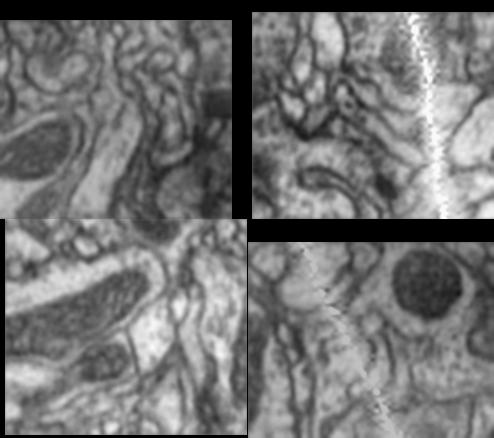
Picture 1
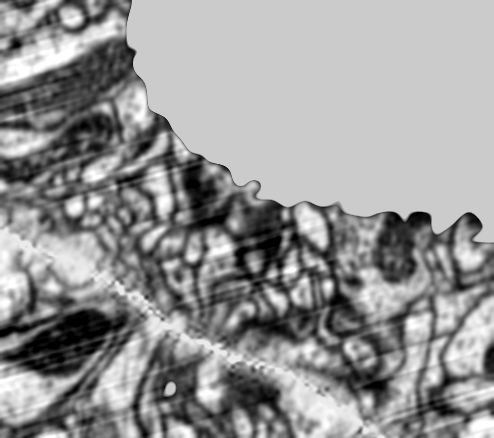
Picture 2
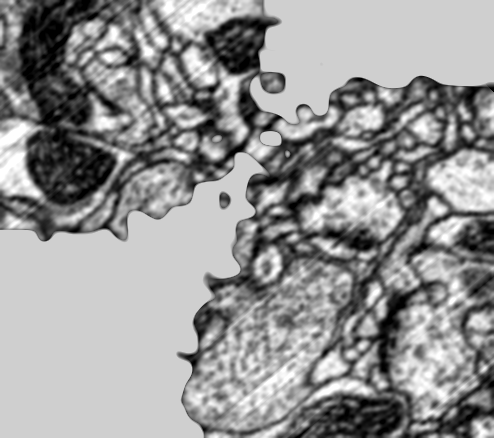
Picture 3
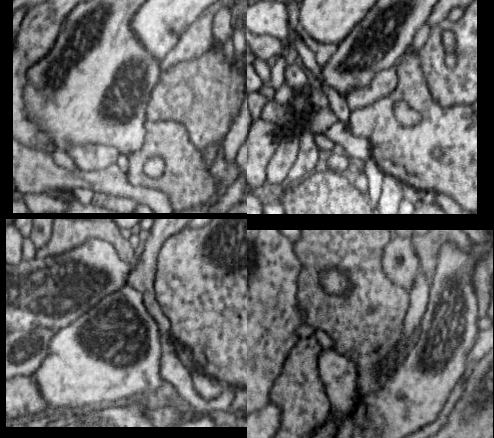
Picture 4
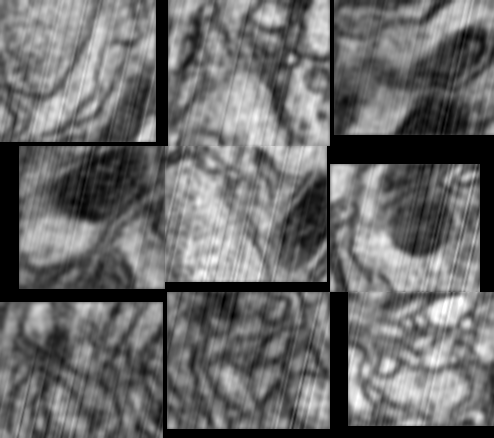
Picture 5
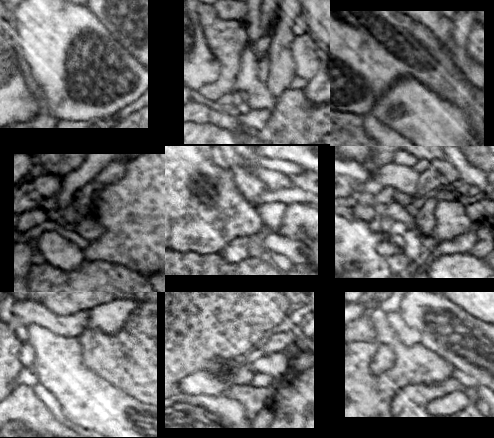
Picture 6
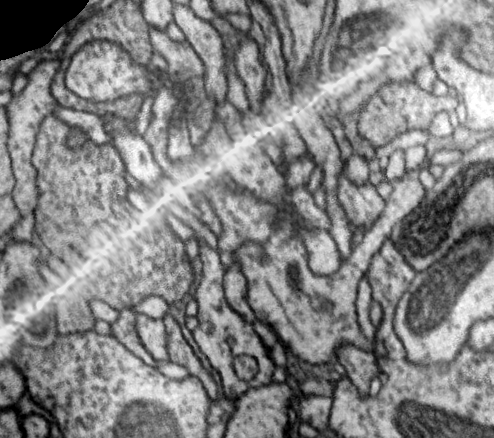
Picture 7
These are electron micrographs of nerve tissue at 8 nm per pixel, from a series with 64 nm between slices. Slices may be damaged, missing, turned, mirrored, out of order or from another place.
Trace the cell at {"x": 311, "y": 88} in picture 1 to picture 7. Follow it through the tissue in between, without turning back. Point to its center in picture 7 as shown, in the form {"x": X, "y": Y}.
{"x": 139, "y": 162}

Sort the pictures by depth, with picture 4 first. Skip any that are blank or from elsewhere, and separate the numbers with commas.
4, 6, 3, 5, 7, 2, 1

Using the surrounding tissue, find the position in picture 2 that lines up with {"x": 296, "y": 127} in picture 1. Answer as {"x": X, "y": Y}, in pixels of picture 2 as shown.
{"x": 281, "y": 322}

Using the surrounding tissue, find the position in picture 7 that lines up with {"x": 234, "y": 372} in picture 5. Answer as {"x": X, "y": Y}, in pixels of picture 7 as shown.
{"x": 190, "y": 69}

